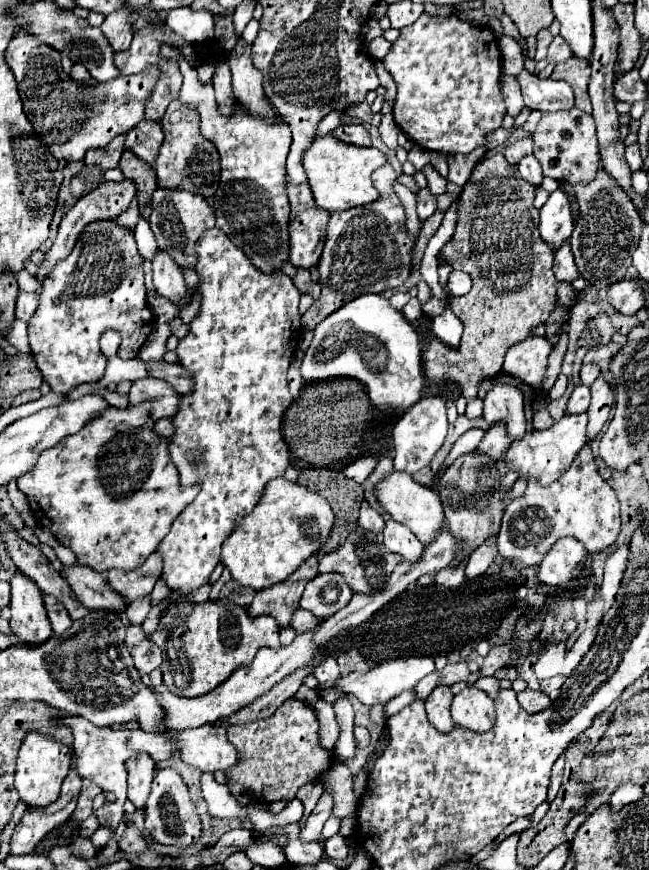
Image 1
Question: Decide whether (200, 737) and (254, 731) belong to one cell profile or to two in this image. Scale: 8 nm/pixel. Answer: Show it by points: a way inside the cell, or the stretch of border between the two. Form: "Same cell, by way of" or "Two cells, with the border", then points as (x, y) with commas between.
Two cells, with the border (226, 773), (240, 763), (239, 751), (229, 740), (227, 729)

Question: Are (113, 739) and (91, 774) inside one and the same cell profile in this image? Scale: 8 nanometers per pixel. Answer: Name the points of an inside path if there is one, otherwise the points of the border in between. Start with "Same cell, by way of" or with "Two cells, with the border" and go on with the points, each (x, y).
Same cell, by way of (104, 758)

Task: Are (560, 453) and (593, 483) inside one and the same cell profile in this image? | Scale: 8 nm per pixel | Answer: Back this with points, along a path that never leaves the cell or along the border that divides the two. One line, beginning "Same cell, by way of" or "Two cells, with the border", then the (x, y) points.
Two cells, with the border (529, 481), (535, 480), (542, 487), (557, 481), (559, 476), (562, 476), (570, 468), (573, 460), (577, 457), (578, 451), (581, 451), (589, 444)

